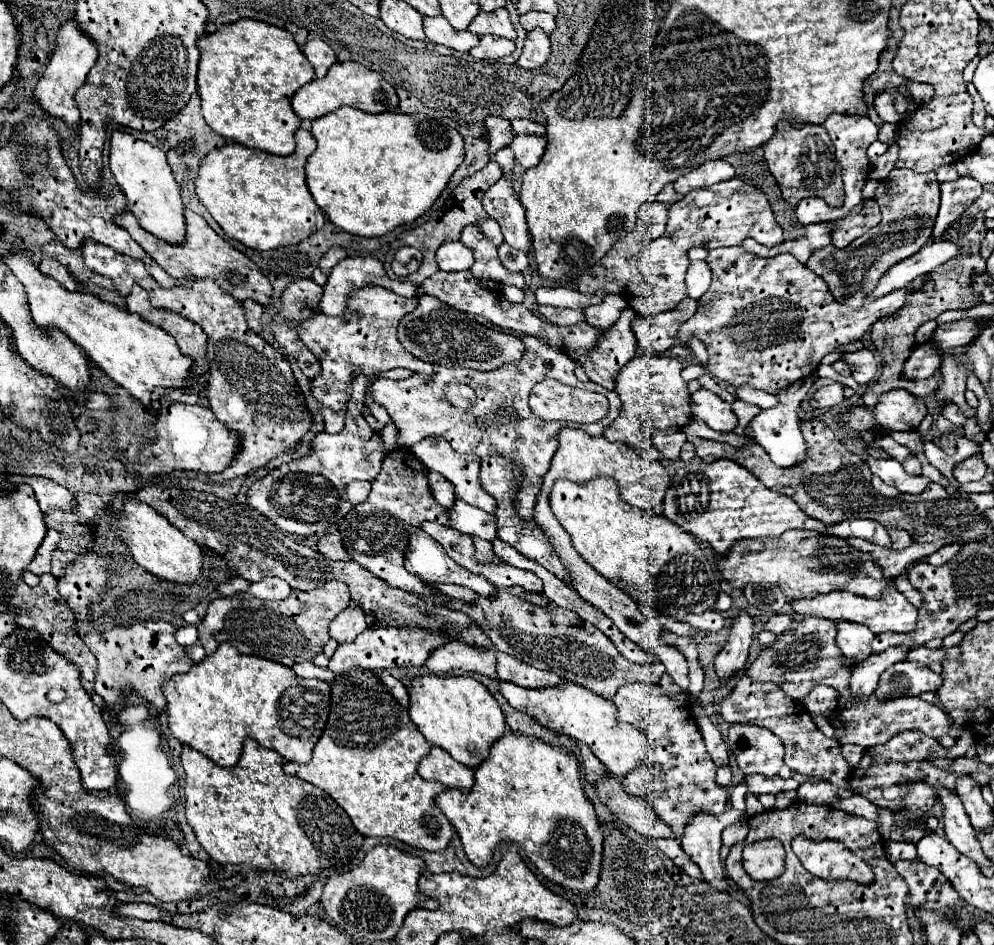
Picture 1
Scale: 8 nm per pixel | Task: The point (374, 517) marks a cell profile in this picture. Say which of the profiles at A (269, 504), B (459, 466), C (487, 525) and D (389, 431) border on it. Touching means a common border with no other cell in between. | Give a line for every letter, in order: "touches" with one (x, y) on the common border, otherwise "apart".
A: touches (379, 471)
B: touches (419, 459)
C: touches (446, 515)
D: touches (392, 452)

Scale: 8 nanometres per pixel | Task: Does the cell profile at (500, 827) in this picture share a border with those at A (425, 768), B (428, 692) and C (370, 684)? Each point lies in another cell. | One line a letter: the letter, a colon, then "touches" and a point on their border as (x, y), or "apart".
A: touches (462, 790)
B: touches (489, 750)
C: touches (444, 814)

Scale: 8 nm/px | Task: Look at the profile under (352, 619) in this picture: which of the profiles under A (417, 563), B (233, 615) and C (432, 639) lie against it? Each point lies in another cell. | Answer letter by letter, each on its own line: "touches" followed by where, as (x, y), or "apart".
A: apart
B: touches (335, 617)
C: touches (354, 640)

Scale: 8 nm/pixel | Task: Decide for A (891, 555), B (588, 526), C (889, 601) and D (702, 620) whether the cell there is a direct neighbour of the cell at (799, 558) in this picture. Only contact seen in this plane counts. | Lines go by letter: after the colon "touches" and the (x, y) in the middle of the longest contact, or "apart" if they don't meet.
A: touches (872, 559)
B: touches (717, 570)
C: touches (843, 591)
D: apart

